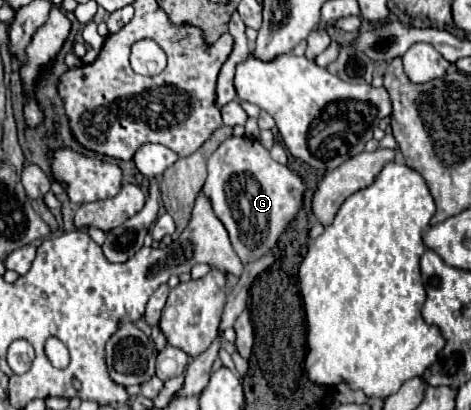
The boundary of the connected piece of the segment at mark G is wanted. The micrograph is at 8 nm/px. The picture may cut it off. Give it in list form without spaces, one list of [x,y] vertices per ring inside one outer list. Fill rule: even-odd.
[[[227,138],[207,160],[209,176],[203,194],[211,198],[217,218],[229,232],[233,250],[243,264],[255,262],[269,254],[279,236],[291,226],[303,204],[305,182],[287,166],[275,162],[269,150],[255,138]]]

